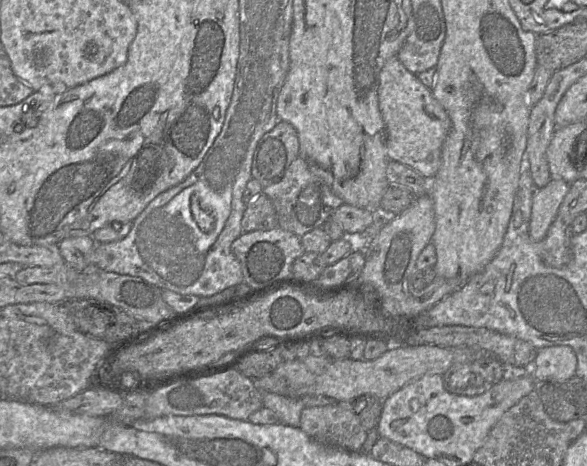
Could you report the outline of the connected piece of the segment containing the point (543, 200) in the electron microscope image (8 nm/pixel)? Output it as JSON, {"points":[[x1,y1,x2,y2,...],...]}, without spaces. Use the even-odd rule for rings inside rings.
{"points":[[552,178,543,188,537,188,532,198,532,211,529,236,532,241,540,242,557,218,559,207,570,189,569,183]]}

